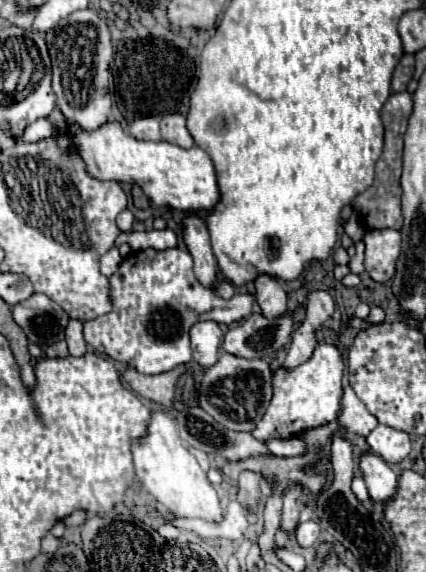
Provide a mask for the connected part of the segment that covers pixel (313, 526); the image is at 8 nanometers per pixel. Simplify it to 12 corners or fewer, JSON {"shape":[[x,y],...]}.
{"shape":[[306,520],[296,530],[300,546],[318,542],[320,524]]}

